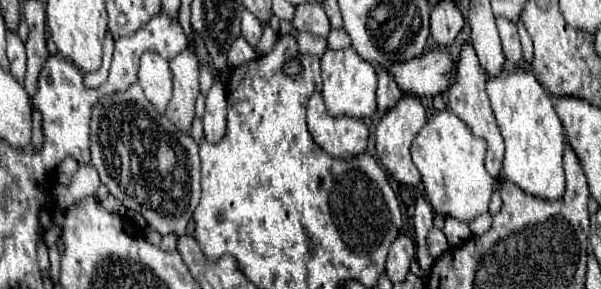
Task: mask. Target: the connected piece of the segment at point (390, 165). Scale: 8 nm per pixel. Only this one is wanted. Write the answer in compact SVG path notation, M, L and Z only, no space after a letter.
M406 94L404 98L400 98L400 102L394 108L390 108L386 112L386 116L378 122L378 126L374 130L376 154L382 162L382 166L396 178L398 184L416 186L420 182L420 174L418 174L418 170L416 170L416 166L412 164L412 158L410 158L410 144L416 138L416 134L422 130L424 124L426 124L424 106L420 104L420 100L416 96Z

